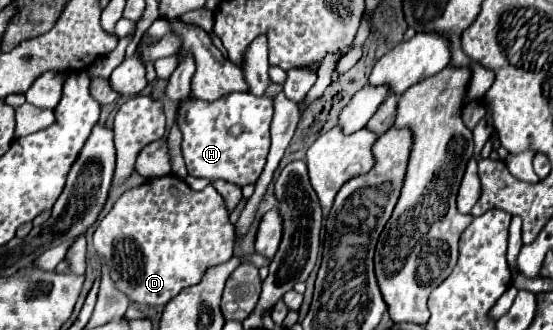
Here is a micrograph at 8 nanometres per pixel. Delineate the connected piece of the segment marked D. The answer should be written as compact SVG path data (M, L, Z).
M174 175L156 177L150 183L126 191L96 227L94 247L108 263L118 289L138 305L166 305L184 287L200 283L206 269L220 265L234 255L232 223L220 193L216 193L212 185L202 191L194 191Z

